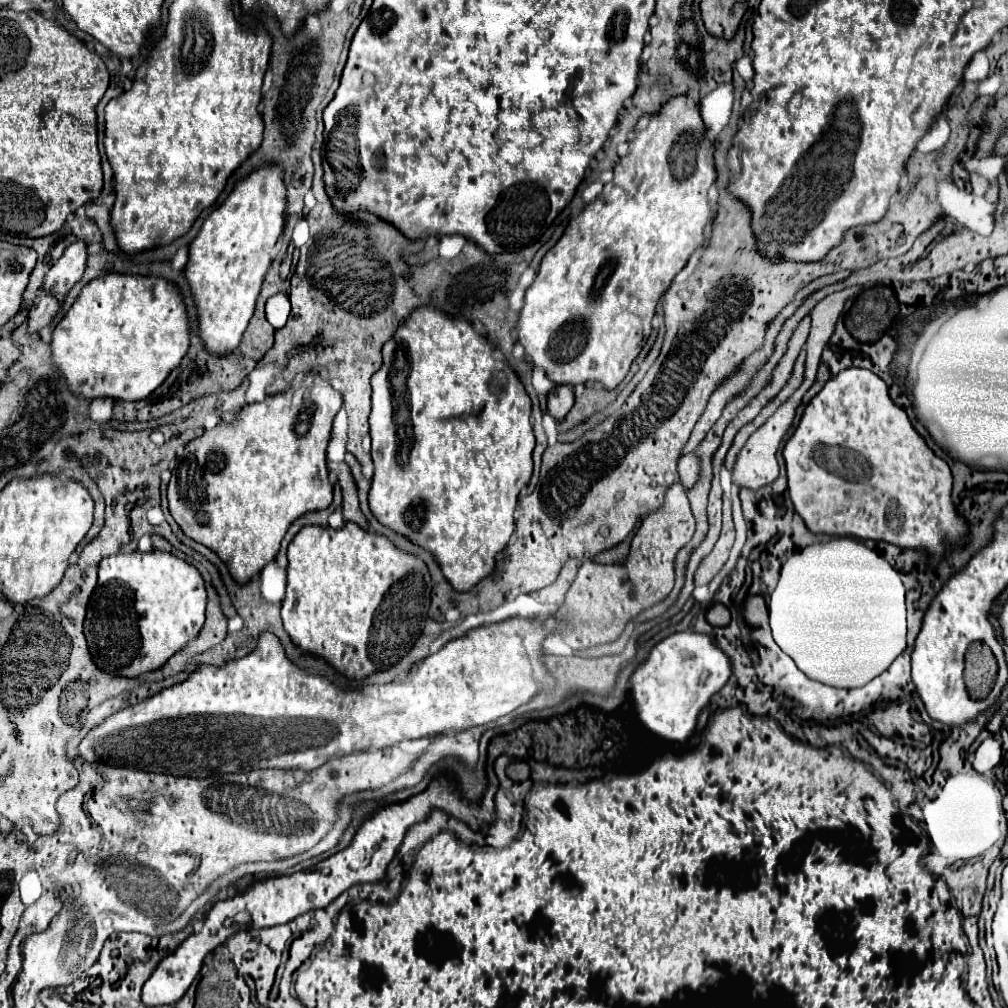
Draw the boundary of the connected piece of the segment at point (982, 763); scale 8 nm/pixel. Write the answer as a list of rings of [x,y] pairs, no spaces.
[[[986,739],[986,741],[982,741],[980,747],[976,749],[972,767],[974,767],[978,773],[988,775],[988,773],[1000,763],[1000,759],[1002,759],[1000,741],[996,741],[996,739]]]

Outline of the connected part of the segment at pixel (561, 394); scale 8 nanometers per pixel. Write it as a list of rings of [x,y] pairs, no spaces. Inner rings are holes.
[[[554,385],[548,393],[548,413],[554,419],[564,419],[574,405],[574,389],[570,385]]]

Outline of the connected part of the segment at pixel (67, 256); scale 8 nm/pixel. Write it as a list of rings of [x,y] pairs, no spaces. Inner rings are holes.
[[[86,241],[72,243],[46,273],[42,291],[50,291],[54,295],[66,295],[74,287],[74,283],[82,279],[86,259],[88,259],[88,243]]]

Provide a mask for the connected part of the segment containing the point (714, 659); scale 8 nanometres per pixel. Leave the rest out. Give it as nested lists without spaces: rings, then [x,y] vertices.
[[[692,631],[672,633],[654,645],[650,655],[630,675],[630,697],[636,717],[656,737],[682,743],[694,731],[700,709],[724,687],[728,677],[730,661],[708,635]]]

